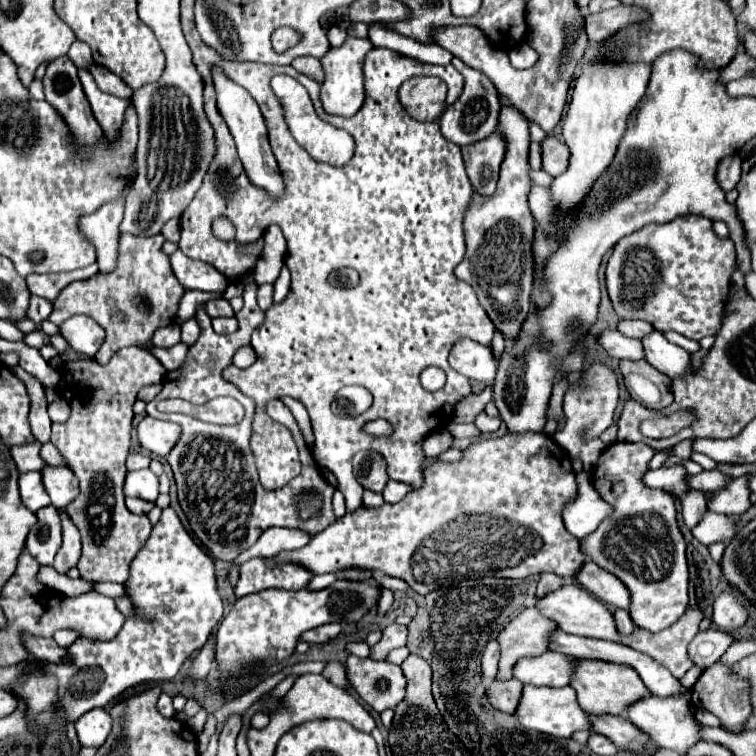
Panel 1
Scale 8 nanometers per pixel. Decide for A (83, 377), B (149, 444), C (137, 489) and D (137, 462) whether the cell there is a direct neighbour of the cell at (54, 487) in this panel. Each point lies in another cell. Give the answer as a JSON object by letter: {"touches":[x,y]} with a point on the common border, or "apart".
{"A":{"touches":[77,482]},"B":"apart","C":"apart","D":"apart"}

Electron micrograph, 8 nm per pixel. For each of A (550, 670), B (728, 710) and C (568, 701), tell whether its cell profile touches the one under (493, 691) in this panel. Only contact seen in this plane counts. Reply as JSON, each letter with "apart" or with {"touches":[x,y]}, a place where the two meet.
{"A":{"touches":[518,680]},"B":"apart","C":{"touches":[519,699]}}

